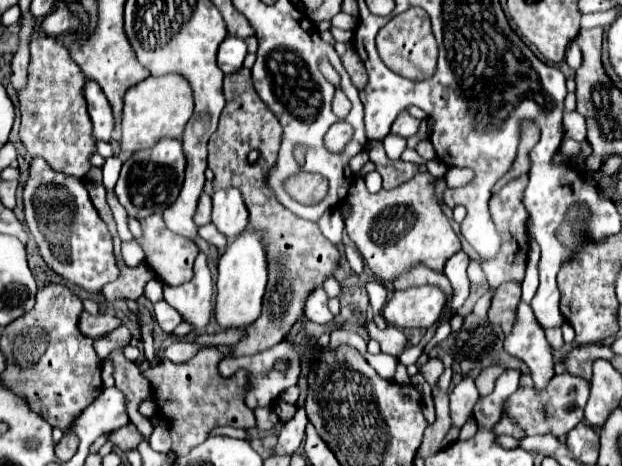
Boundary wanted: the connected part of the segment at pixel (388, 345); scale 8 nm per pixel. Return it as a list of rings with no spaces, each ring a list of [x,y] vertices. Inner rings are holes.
[[[364,320],[360,326],[366,330],[366,334],[368,334],[370,340],[376,340],[376,342],[380,344],[380,350],[382,350],[384,354],[390,354],[390,356],[396,356],[396,358],[398,358],[398,356],[410,346],[406,334],[404,334],[398,326],[388,324],[388,326],[382,330],[382,328],[378,328],[372,320],[370,320],[370,322]]]

